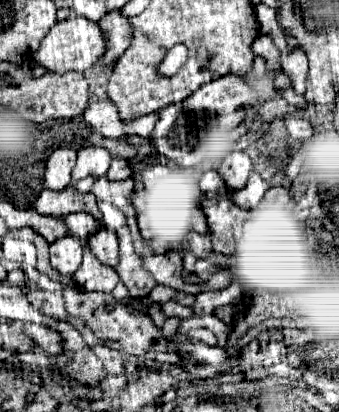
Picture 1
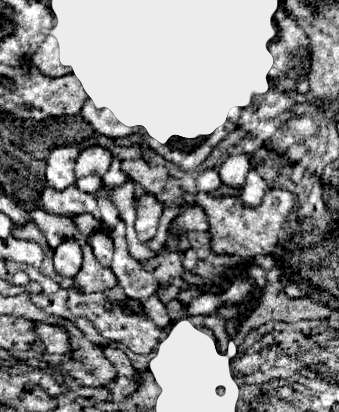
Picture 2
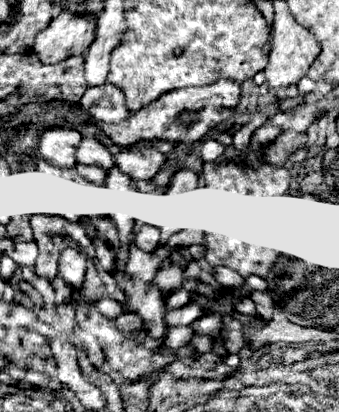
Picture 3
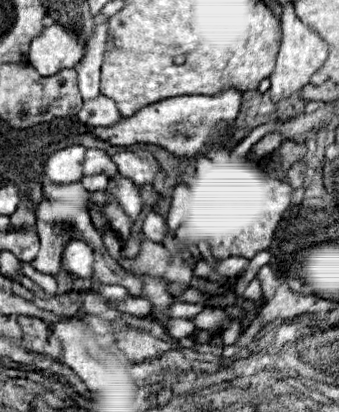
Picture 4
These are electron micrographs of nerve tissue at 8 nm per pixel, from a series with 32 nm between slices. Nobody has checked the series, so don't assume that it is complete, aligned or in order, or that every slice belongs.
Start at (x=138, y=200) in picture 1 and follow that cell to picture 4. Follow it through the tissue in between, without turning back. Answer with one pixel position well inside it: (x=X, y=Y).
(x=154, y=227)

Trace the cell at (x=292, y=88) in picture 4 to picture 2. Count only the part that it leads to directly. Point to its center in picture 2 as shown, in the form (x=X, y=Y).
(x=281, y=62)

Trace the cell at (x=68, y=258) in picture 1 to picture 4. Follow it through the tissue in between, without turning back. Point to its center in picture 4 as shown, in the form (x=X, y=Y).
(x=81, y=258)

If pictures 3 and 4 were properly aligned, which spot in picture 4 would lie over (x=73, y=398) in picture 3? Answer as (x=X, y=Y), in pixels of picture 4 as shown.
(x=77, y=378)

